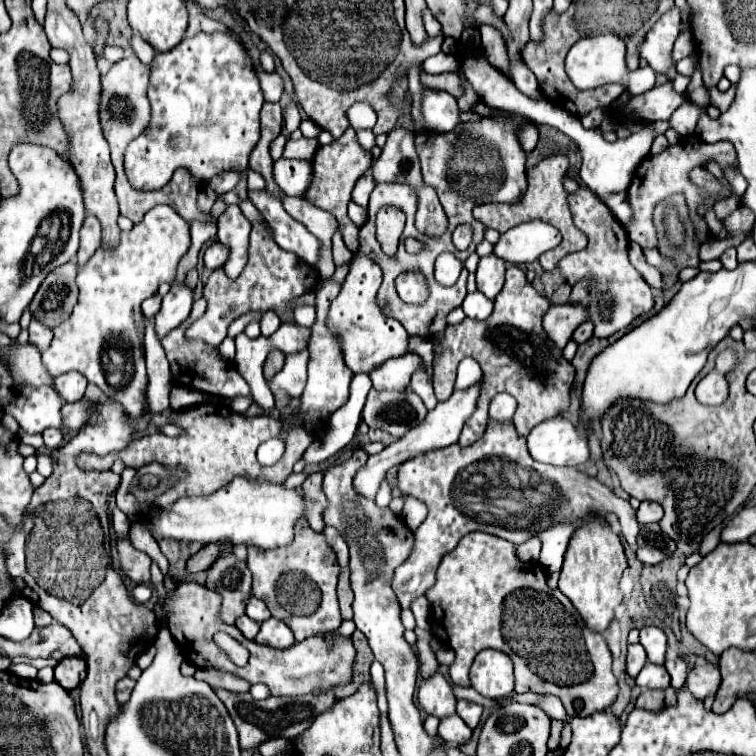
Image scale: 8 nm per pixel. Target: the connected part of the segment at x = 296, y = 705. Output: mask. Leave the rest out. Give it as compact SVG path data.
M351 637L357 649L357 659L355 659L355 679L347 685L347 687L335 687L335 691L319 691L315 695L305 695L303 699L287 699L287 697L269 697L265 701L255 701L249 693L229 693L229 691L221 691L217 689L217 695L221 697L221 701L225 703L237 731L239 731L239 741L243 749L257 749L259 743L263 743L263 739L275 739L275 737L285 737L285 739L295 739L297 735L301 735L307 727L311 727L313 719L323 713L329 711L339 699L343 697L351 697L363 683L371 683L371 673L369 667L375 661L371 647L367 645L365 637Z

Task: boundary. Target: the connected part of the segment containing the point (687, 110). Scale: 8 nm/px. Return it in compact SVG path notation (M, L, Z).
M689 97L685 99L685 103L675 111L675 115L669 119L671 127L683 137L683 135L691 135L695 133L695 125L699 121L699 117L707 113L705 105L697 105L693 103Z

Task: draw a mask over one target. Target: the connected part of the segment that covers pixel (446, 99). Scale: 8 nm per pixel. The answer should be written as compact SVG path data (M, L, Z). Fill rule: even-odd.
M425 89L421 111L423 111L423 117L425 117L427 129L437 131L437 133L455 131L461 123L457 99L453 95L449 95L447 91Z

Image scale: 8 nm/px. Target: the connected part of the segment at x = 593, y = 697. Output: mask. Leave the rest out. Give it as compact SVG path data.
M479 531L467 533L467 535L459 541L459 545L457 545L451 553L447 553L447 555L443 557L443 561L441 561L441 565L439 565L439 569L437 569L437 581L435 581L435 585L425 593L425 597L427 597L429 603L431 603L431 631L433 631L433 635L435 635L441 643L449 645L449 647L455 651L455 663L449 667L449 675L451 675L451 681L453 681L455 685L469 687L469 667L471 667L475 655L477 655L479 651L483 651L483 649L497 649L497 651L507 653L507 655L511 657L513 665L515 665L515 693L533 691L533 693L543 693L543 695L547 695L547 693L549 693L549 695L555 695L555 697L559 697L559 699L563 701L563 707L567 709L567 713L569 713L571 717L575 717L575 715L587 717L587 715L591 715L591 713L595 713L595 711L603 711L603 709L611 707L611 703L615 701L615 697L617 697L617 693L619 693L619 687L617 687L615 675L613 675L613 671L611 671L611 651L609 651L609 647L607 647L603 635L597 633L597 631L593 631L593 629L589 629L589 627L585 625L585 621L579 617L579 611L569 603L569 599L567 599L559 589L549 589L547 579L545 579L545 569L543 569L543 565L519 561L519 557L517 557L517 545L515 545L515 543L509 543L509 541L505 541L505 539L501 539L501 537L495 537L495 535L489 535L489 533L479 533Z

